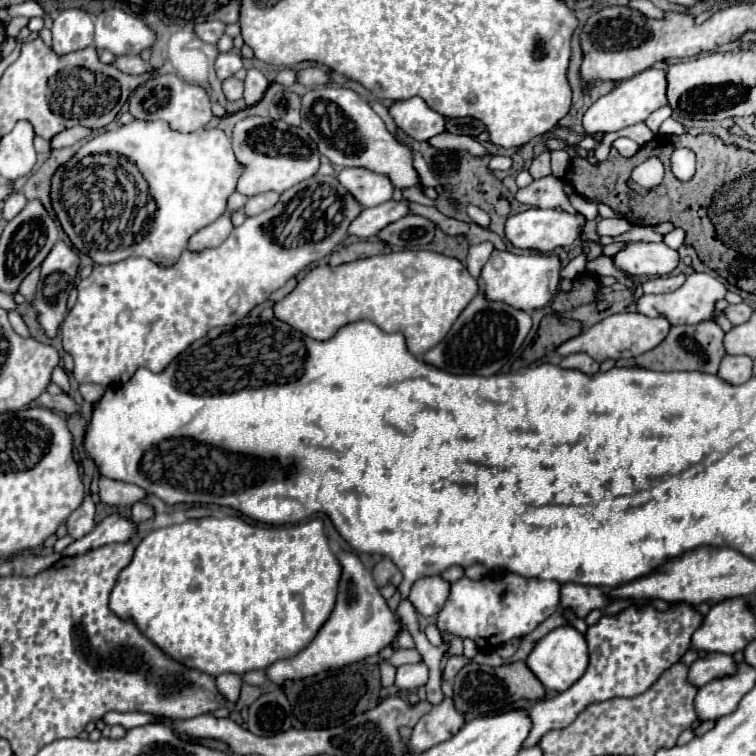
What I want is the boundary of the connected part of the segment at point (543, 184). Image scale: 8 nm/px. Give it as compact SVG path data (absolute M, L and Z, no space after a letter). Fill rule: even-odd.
M546 176L540 180L534 180L530 186L520 188L516 192L516 200L528 206L536 206L536 208L562 208L570 214L577 211L571 206L571 203L564 193L563 183L554 178L554 176Z

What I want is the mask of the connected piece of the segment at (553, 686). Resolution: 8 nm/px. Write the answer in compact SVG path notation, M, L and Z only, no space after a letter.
M560 626L556 630L552 630L550 634L546 634L530 652L528 660L526 660L528 668L536 674L536 678L544 684L546 690L554 690L554 692L564 692L568 690L588 668L588 644L584 634L580 634L576 628L572 626Z

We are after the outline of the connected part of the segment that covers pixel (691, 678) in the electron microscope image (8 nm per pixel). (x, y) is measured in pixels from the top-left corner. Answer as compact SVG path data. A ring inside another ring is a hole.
M706 654L704 658L698 658L696 662L690 664L688 668L688 676L686 680L694 686L704 686L710 680L714 680L716 676L726 676L732 674L736 668L736 662L732 660L732 656L724 656L724 654Z

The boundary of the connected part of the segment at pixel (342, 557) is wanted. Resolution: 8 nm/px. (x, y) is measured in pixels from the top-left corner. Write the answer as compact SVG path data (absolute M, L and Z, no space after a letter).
M340 550L338 560L342 564L342 578L340 578L336 608L330 620L320 628L318 636L312 640L312 644L306 650L302 650L298 656L290 660L278 660L276 664L272 664L266 670L268 680L282 684L284 680L296 680L296 678L314 676L324 670L336 670L336 668L360 662L368 656L374 656L382 648L390 646L392 640L396 640L396 634L402 628L402 622L386 606L386 600L380 596L370 570L364 568L364 564L354 552Z

